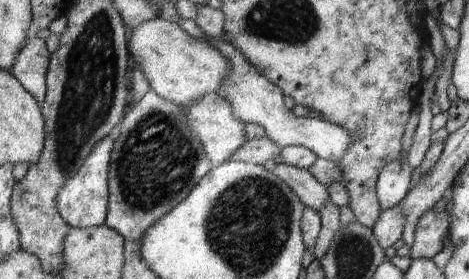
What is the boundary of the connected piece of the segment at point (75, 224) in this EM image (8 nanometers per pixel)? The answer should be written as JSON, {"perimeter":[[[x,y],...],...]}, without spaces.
{"perimeter":[[[114,135],[101,139],[88,154],[80,169],[57,189],[55,202],[56,211],[72,228],[89,228],[105,225],[109,193],[107,188],[107,173],[114,145]]]}

